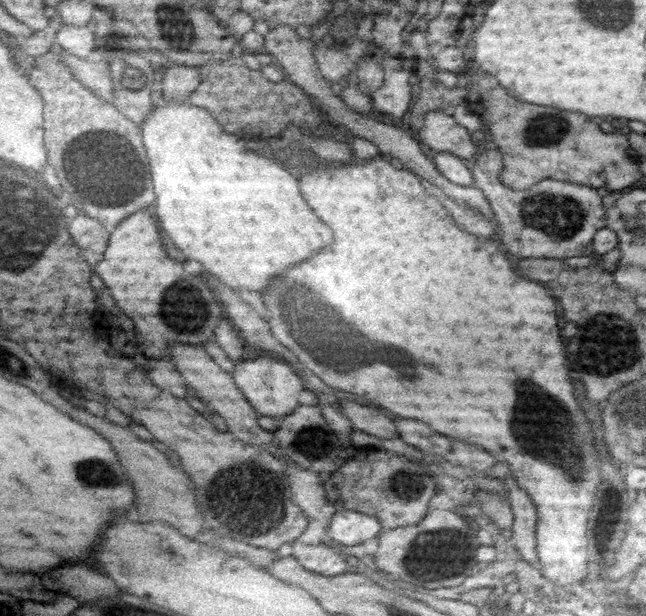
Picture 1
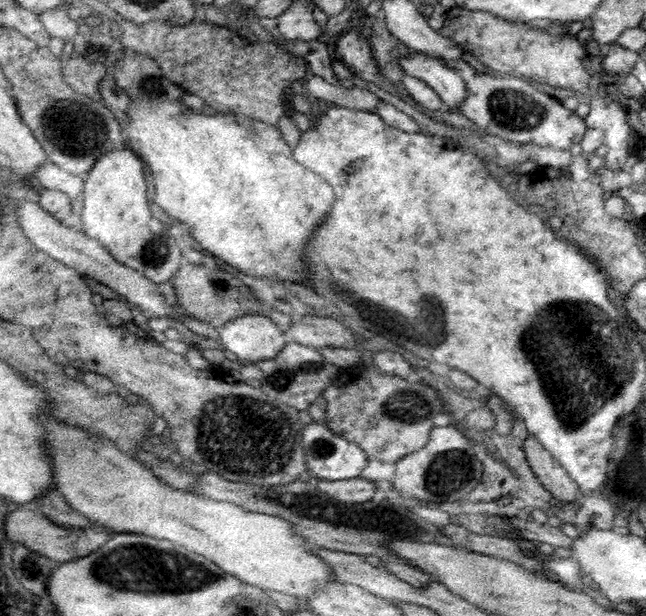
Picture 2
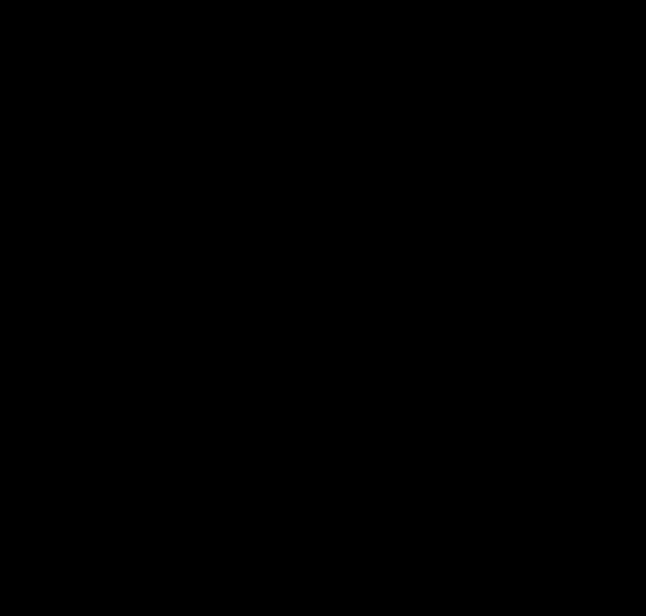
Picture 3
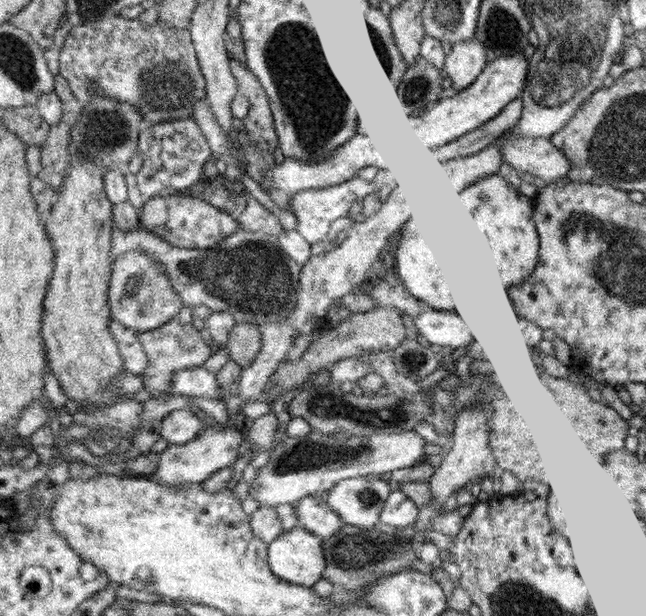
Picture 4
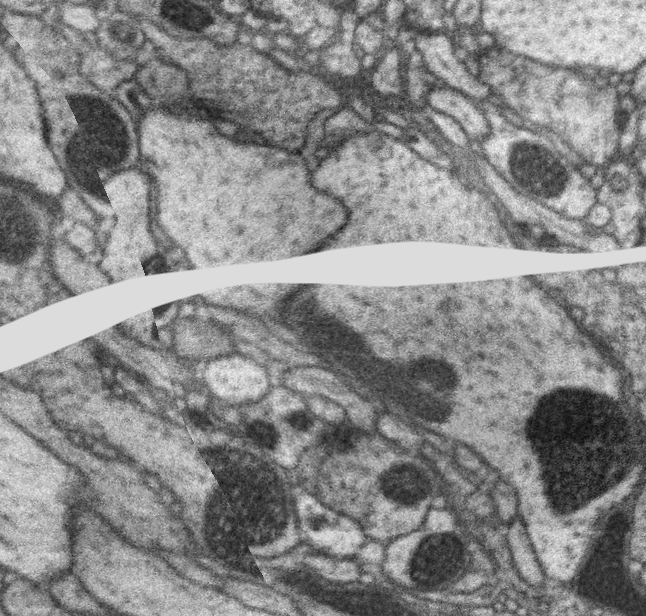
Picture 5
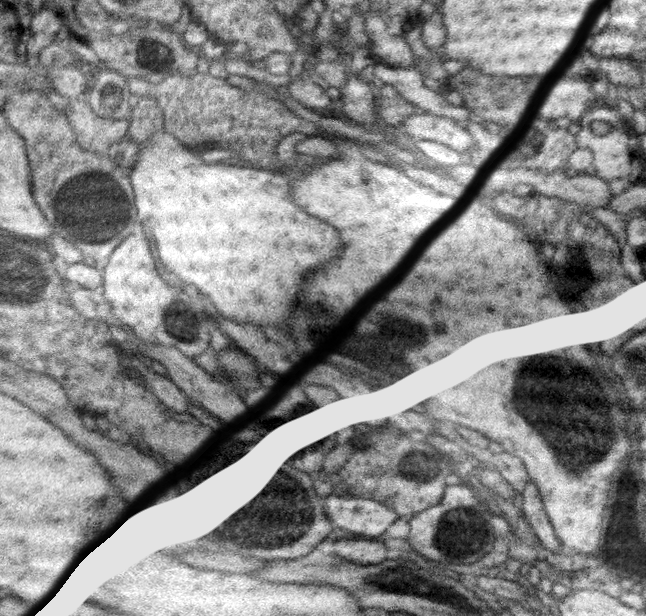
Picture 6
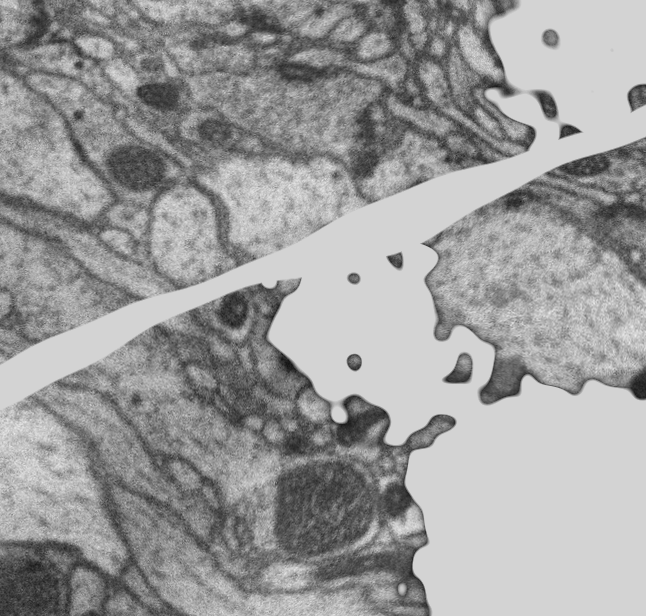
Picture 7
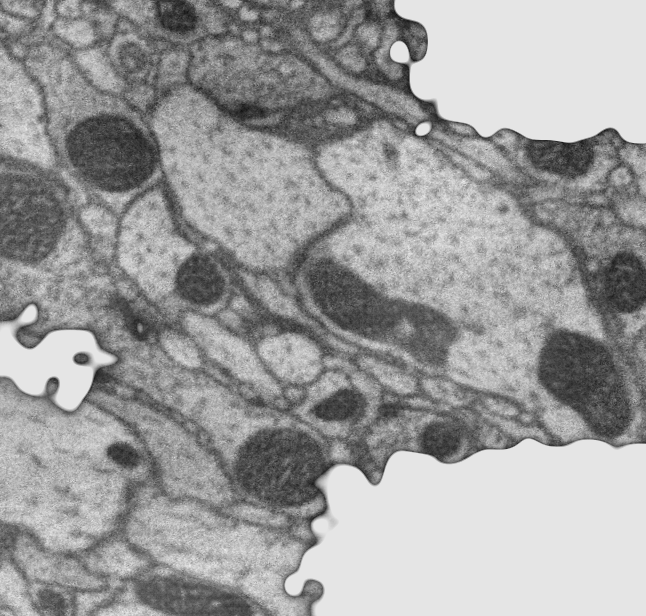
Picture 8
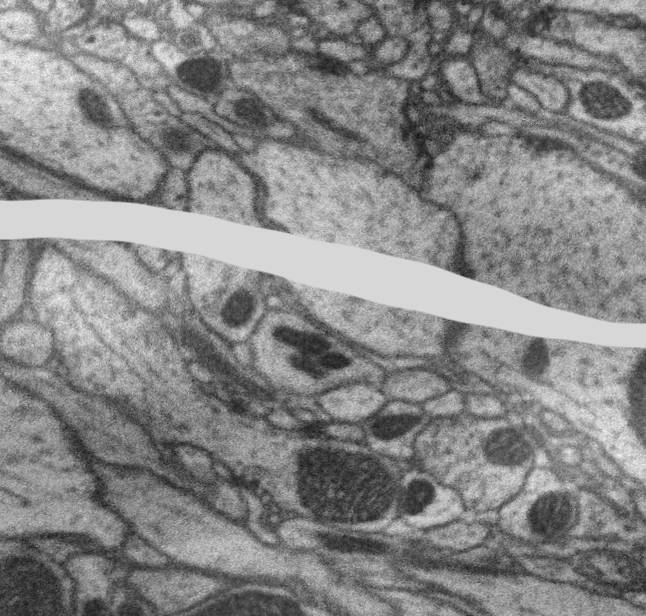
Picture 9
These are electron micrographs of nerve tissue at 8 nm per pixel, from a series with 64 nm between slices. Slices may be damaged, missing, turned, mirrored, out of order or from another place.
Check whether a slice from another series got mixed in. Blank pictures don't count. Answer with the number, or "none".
4

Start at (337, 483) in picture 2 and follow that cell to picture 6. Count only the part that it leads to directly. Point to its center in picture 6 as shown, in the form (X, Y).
(363, 550)

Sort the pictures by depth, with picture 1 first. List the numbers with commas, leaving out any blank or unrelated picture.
1, 8, 6, 5, 2, 7, 9

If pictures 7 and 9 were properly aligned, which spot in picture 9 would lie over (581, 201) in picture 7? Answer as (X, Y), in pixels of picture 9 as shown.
(607, 148)

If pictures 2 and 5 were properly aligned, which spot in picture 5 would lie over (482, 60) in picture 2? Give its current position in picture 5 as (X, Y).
(515, 106)

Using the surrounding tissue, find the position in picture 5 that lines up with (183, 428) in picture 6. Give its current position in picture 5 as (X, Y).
(162, 432)

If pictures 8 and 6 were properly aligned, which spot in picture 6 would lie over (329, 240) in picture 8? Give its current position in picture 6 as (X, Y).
(311, 270)

